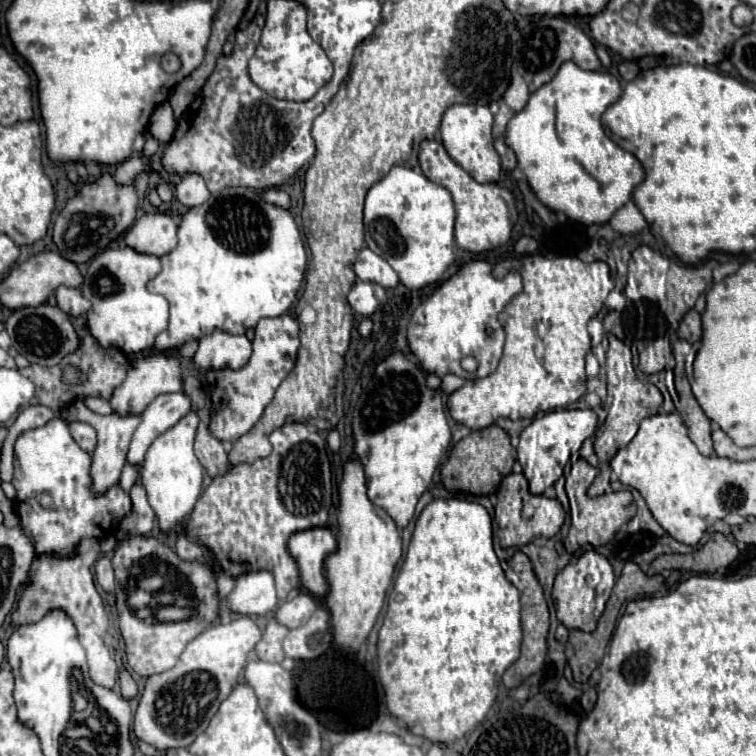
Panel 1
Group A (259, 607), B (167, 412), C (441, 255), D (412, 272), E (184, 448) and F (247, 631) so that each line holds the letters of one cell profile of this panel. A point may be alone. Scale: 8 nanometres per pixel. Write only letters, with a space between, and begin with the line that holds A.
A
B
C D
E
F

